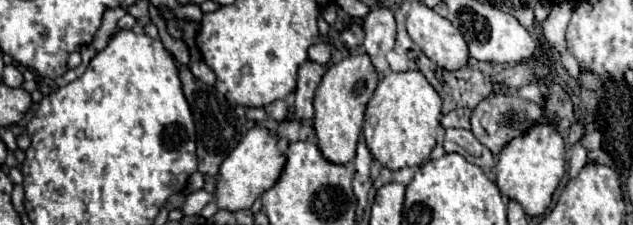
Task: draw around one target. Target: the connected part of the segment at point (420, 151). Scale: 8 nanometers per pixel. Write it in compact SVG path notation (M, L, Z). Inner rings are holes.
M418 70L388 72L382 76L364 114L364 138L372 156L390 170L416 166L426 160L436 144L436 130L440 126L442 100L438 92L426 82Z

